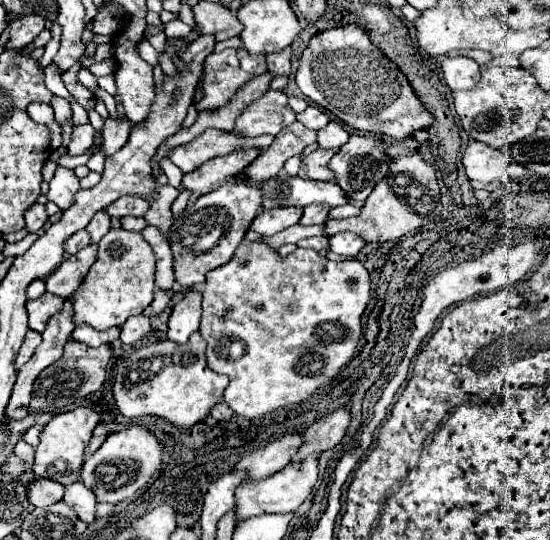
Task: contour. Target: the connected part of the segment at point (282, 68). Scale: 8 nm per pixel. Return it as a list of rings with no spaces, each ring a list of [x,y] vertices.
[[[291,45],[285,47],[281,53],[269,53],[265,59],[269,63],[269,71],[277,75],[289,75],[291,73]]]

